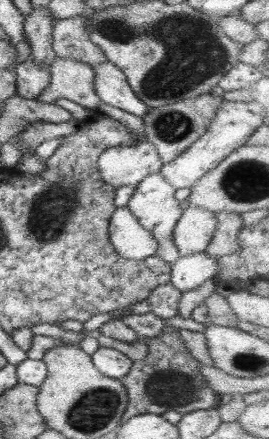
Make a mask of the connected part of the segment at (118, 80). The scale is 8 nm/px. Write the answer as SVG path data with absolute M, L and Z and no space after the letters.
M108 60L102 62L102 64L92 65L92 67L94 67L94 73L96 73L94 87L96 87L96 93L100 95L102 102L126 110L126 112L140 116L140 118L144 118L150 112L150 106L143 103L134 94L126 75L120 68L114 66Z

